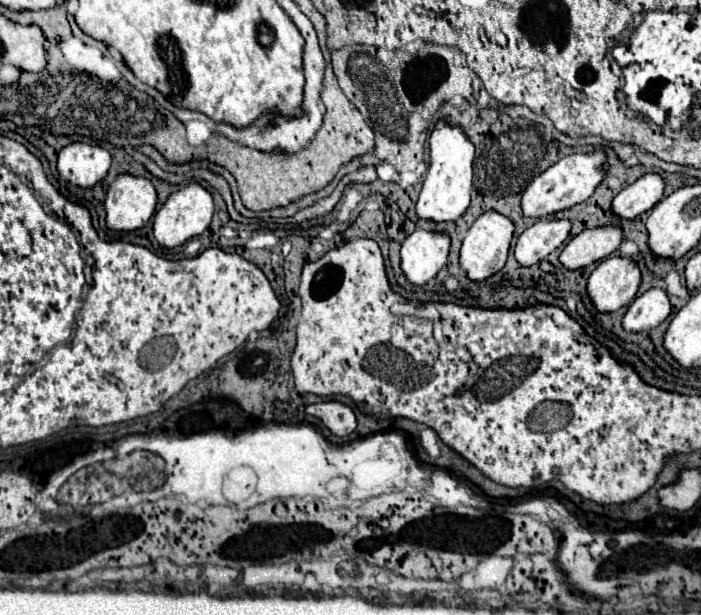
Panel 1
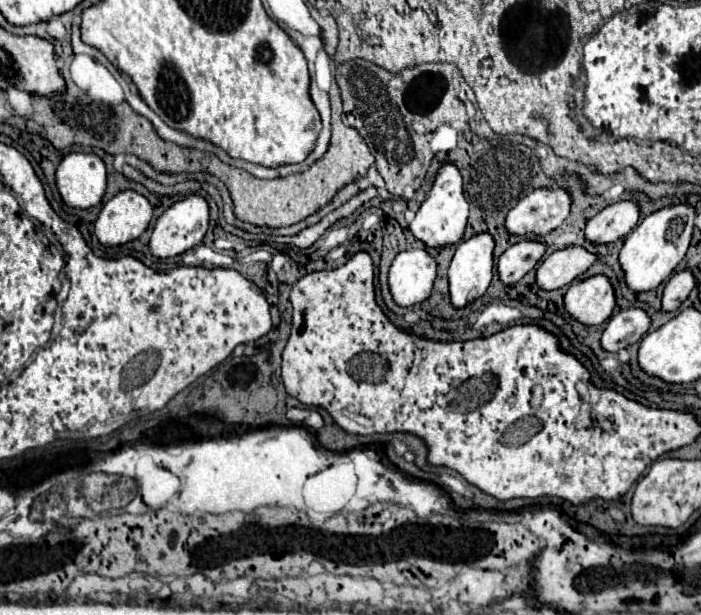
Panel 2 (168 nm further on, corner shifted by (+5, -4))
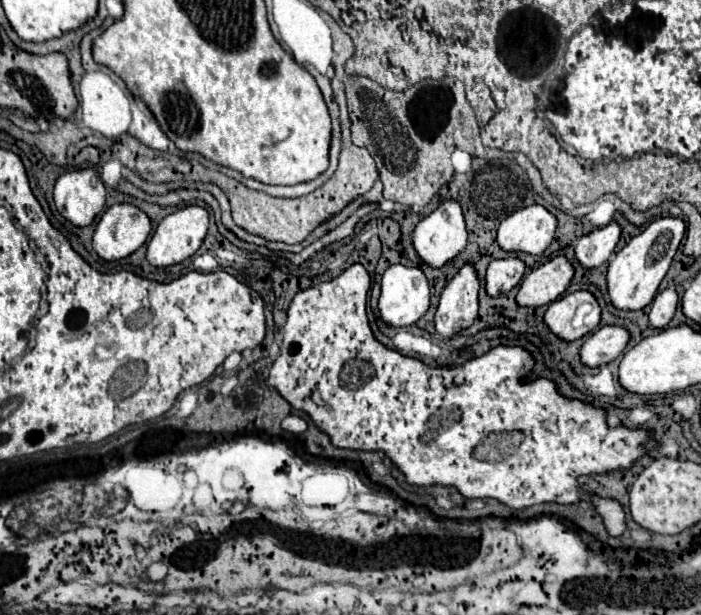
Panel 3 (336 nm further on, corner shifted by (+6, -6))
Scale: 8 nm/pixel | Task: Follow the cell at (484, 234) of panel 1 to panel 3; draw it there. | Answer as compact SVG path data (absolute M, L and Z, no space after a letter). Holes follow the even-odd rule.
M466 264L440 294L440 304L434 316L436 334L444 340L472 326L478 316L480 282L470 264Z

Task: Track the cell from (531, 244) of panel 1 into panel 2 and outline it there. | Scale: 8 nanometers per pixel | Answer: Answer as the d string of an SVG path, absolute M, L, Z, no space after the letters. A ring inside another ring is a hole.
M525 238L509 246L497 262L497 272L501 282L507 286L519 282L531 268L535 268L535 264L543 258L545 252L547 252L547 244L541 240Z

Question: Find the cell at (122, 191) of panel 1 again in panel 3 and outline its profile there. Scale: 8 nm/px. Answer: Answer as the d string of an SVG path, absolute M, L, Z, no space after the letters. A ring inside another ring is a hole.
M132 204L110 206L94 230L92 246L106 262L116 262L136 252L150 236L148 216Z

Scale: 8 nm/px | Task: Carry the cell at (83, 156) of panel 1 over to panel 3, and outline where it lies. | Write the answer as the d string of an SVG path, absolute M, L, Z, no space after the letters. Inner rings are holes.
M94 168L68 172L56 180L54 204L76 228L90 226L102 212L104 202L106 188Z

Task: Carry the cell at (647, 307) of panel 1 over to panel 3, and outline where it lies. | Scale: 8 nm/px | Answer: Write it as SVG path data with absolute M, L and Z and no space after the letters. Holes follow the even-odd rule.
M602 326L584 340L580 348L580 362L588 368L610 364L624 352L628 338L630 334L622 326Z

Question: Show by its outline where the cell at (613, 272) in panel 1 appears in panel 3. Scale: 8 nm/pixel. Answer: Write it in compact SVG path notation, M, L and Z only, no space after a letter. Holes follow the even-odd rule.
M576 290L546 308L544 324L560 340L572 342L598 328L600 306L588 290Z

